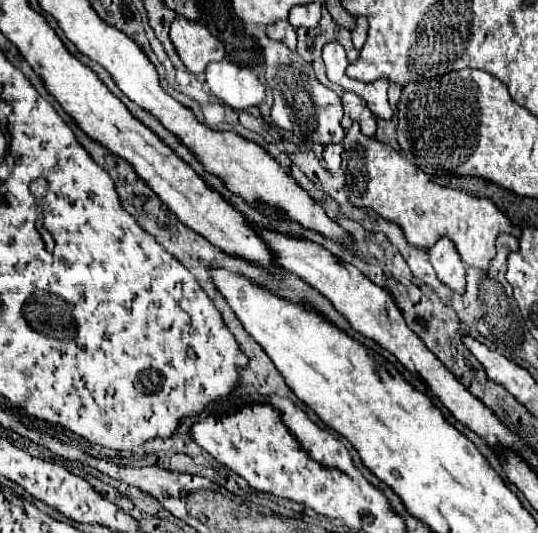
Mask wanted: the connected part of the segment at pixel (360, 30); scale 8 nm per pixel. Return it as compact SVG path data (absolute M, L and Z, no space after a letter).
M359 16L359 18L357 18L357 26L355 26L355 30L351 32L351 38L353 38L353 44L355 44L357 50L361 50L363 44L365 44L365 40L367 40L367 28L369 28L367 18L365 18L365 16Z

